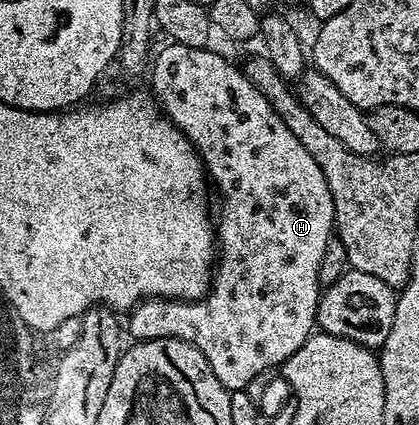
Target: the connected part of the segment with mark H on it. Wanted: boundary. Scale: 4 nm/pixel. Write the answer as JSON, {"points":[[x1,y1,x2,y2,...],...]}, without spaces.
{"points":[[166,43,166,46,162,50,155,52,152,57,152,64,148,69,148,78,150,77,149,88,152,90,152,96,155,101,158,102,158,108,166,114,166,118,172,122,179,131,186,136,192,143,192,147,198,152,198,158,202,161,202,168,209,180,218,188,218,197,222,202,217,202,216,213,218,213,222,218,217,218,216,221,216,264,212,269,212,284,206,291,205,297,201,301,175,301,173,299,143,299,134,306,133,309,129,310,128,317,130,317,130,329,128,325,128,333,134,336,134,339,138,341,151,341,152,339,160,339,161,337,179,337,182,341,187,341,192,343,192,347,196,347,200,351,200,355,204,355,204,359,208,359,208,367,212,367,212,375,216,375,216,379,220,379,220,383,224,388,228,390,244,389,248,387,248,383,252,379,256,379,256,375,260,375,264,371,269,369,277,370,288,358,290,358,293,353,300,351,300,347,310,338,311,334,315,332,316,329,316,319,317,319,317,307,318,299,320,294,320,286,318,283,318,272,320,271,320,259,324,259,324,251,328,247,328,243,332,239,332,234,335,232,334,228,334,204,332,203,332,195,328,191,328,179,324,179,324,171,320,171,320,166,317,165,316,159,312,159,312,155,308,155,307,149,304,147,304,143,300,143,300,139,296,139,296,135,292,135,292,131,288,131,288,127,284,127,284,119,280,119,280,115,276,115,276,111,272,111,272,103,268,103,268,99,264,99,264,95,260,95,260,91,256,91,256,87,252,82,247,79,245,72,241,68,238,69,229,61,226,57,221,57,218,53,213,53,213,48,207,47,201,49,200,47,184,47,183,45,176,45,173,43]]}

